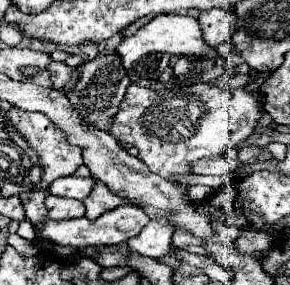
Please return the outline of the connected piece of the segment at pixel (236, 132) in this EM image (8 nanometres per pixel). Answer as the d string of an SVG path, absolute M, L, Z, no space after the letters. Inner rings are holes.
M195 83L189 87L181 87L177 91L153 91L139 85L129 85L127 93L121 101L121 107L113 119L111 135L117 139L123 139L139 149L139 159L151 169L151 173L157 173L165 179L171 179L171 175L179 173L191 173L189 163L201 157L217 157L223 155L229 145L241 143L249 139L249 135L255 131L255 125L261 117L261 99L257 93L249 93L247 87L235 89L235 91L221 91L215 85L207 83Z

